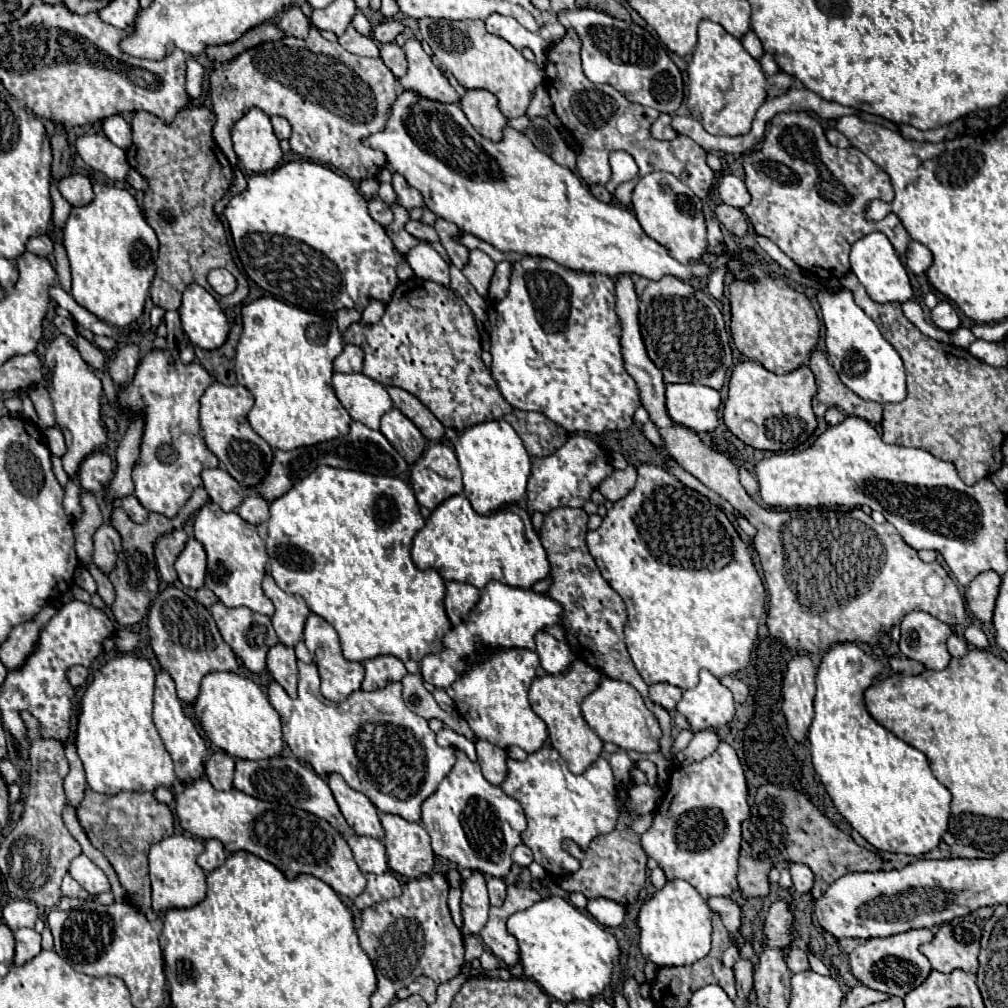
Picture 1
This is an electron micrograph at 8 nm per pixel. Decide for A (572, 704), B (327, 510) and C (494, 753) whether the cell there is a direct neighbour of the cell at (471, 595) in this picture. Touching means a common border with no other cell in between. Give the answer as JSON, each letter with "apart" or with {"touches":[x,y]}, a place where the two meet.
{"A":"apart","B":{"touches":[444,605]},"C":"apart"}

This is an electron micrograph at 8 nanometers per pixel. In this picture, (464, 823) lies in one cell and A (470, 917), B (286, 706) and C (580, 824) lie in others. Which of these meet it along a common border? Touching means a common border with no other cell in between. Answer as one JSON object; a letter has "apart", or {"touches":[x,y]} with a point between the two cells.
{"A":{"touches":[479,871]},"B":{"touches":[438,785]},"C":{"touches":[521,807]}}

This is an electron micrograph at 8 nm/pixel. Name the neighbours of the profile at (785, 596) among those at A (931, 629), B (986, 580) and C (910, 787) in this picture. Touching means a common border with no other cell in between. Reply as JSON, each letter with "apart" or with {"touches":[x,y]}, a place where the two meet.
{"A":{"touches":[927,613]},"B":{"touches":[964,603]},"C":{"touches":[842,643]}}

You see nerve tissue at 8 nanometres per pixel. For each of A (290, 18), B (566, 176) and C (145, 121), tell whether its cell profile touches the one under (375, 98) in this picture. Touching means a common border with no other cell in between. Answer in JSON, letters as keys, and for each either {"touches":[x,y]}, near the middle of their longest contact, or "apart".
{"A":{"touches":[299,37]},"B":{"touches":[380,130]},"C":{"touches":[217,144]}}

